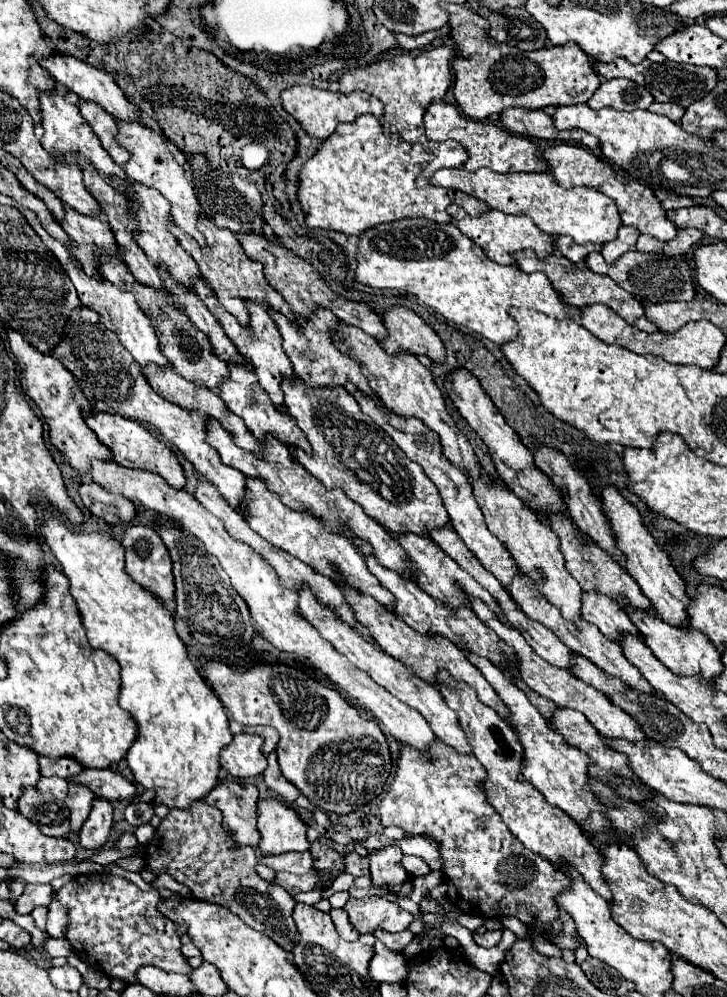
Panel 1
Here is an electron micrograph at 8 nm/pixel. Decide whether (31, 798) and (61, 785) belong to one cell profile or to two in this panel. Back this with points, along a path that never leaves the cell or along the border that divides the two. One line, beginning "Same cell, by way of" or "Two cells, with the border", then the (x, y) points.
Two cells, with the border (36, 785), (40, 792), (51, 794), (60, 803)

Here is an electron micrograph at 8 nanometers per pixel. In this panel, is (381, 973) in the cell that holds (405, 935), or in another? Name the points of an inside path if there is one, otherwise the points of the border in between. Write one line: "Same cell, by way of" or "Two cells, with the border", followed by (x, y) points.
Two cells, with the border (378, 941), (382, 942), (382, 944), (385, 944), (388, 948), (391, 948), (392, 950), (401, 952)

